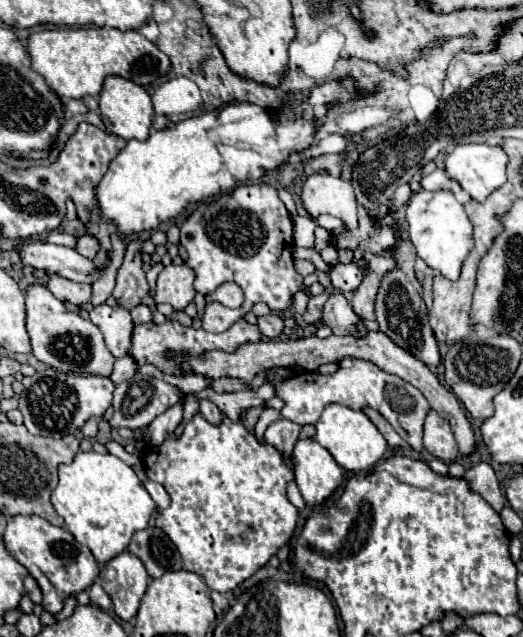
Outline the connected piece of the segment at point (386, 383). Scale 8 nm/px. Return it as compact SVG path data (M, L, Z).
M344 358L340 362L340 368L334 374L320 374L320 372L298 372L284 378L276 376L276 368L268 368L260 372L268 380L268 384L276 390L276 396L284 400L284 406L280 410L282 418L296 422L300 426L306 424L316 424L322 410L328 404L342 404L352 410L362 410L364 406L380 412L390 424L398 424L406 432L406 442L420 452L422 446L422 426L424 426L424 416L430 412L430 404L426 402L424 394L408 384L406 380L398 376L390 376L388 372L380 370L376 364L366 362L366 360L356 360L356 358Z

